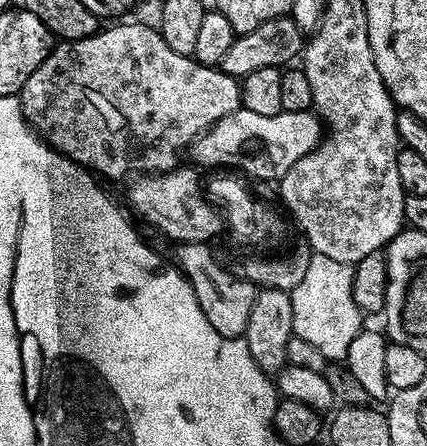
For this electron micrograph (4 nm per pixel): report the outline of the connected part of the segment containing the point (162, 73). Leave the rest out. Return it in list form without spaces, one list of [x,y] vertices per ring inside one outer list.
[[[119,21],[114,25],[104,26],[94,35],[84,39],[63,41],[52,46],[49,57],[45,57],[45,61],[41,61],[41,65],[37,65],[37,69],[33,69],[33,77],[29,77],[29,81],[25,81],[25,85],[19,90],[17,96],[25,121],[43,142],[48,143],[53,150],[58,151],[60,155],[64,155],[66,159],[72,159],[80,167],[96,176],[104,175],[107,179],[123,179],[126,175],[132,174],[131,176],[134,176],[136,173],[158,173],[175,170],[176,167],[180,166],[179,154],[183,150],[186,152],[203,132],[210,130],[223,117],[227,117],[241,107],[240,80],[234,79],[232,75],[226,75],[218,67],[207,67],[204,63],[197,62],[192,56],[173,53],[173,49],[169,49],[169,45],[165,45],[161,33],[156,28],[141,25],[134,21],[123,22],[127,21]]]

